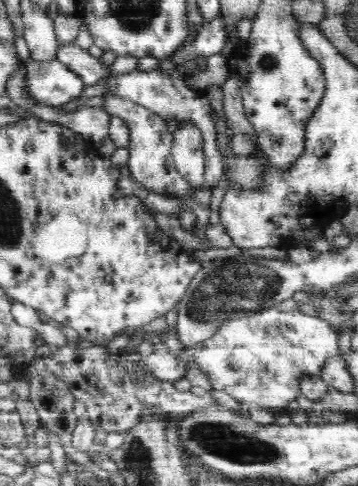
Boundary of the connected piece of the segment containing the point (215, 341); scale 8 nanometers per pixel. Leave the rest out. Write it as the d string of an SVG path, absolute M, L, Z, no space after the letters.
M288 298L274 307L226 320L213 337L189 348L195 364L210 379L213 389L225 391L245 408L249 405L258 405L269 411L287 408L288 404L300 395L302 377L318 376L324 363L339 354L339 332L318 316L304 314L296 303L293 298Z

